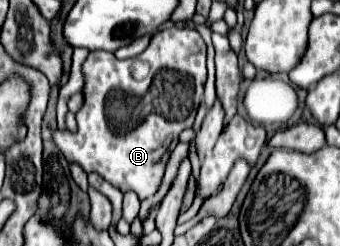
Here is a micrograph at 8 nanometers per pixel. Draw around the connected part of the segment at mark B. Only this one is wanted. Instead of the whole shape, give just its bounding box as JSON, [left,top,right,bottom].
[53,27,207,201]

